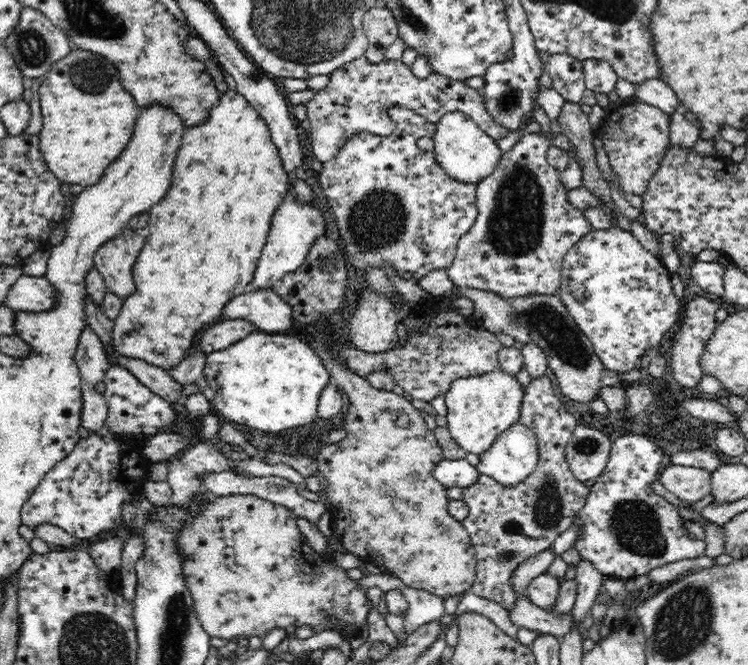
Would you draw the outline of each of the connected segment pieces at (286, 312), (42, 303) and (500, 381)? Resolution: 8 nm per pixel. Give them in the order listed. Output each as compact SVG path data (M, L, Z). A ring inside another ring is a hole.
M273 288L249 289L248 292L230 299L223 308L220 319L244 319L256 325L259 332L278 333L280 330L288 330L292 324L293 314L290 303L284 301Z
M20 275L8 289L2 305L14 311L42 312L51 309L58 302L58 292L46 277Z
M500 368L455 380L444 396L451 437L466 453L480 456L491 447L499 434L519 422L523 396L524 389L516 375L510 375Z

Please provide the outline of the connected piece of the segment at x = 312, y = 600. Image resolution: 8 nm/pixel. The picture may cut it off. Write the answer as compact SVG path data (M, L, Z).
M254 494L214 496L212 500L210 504L204 507L201 514L198 514L177 537L178 551L184 553L184 557L186 557L183 576L194 603L194 612L196 612L198 622L206 631L206 635L210 636L210 639L224 638L227 641L232 641L236 636L244 636L246 638L257 636L263 640L272 628L286 628L286 626L295 626L296 629L300 628L300 626L310 626L315 633L320 633L329 628L328 623L326 623L328 622L328 616L337 618L339 632L349 638L359 632L358 628L362 624L366 624L368 614L370 614L370 599L366 595L367 588L360 588L357 580L349 578L344 568L334 566L331 558L318 554L310 547L307 539L298 529L296 524L297 516L288 508L266 501Z

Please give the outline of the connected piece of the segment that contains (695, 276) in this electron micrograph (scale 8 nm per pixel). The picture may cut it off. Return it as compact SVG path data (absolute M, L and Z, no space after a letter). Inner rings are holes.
M695 259L691 267L693 285L701 293L724 301L726 296L725 286L723 285L725 267L719 261L703 262Z

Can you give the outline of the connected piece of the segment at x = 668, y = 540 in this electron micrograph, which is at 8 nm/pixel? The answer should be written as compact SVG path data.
M638 434L621 435L611 443L608 464L600 476L596 476L596 483L591 486L590 494L586 498L586 505L576 516L574 522L582 522L584 534L576 540L575 546L582 559L593 562L593 566L603 576L614 576L620 580L647 575L664 564L678 562L704 555L704 542L690 540L689 532L685 528L685 521L679 516L678 507L673 506L666 499L652 491L650 485L659 480L662 451L657 441L642 438Z

